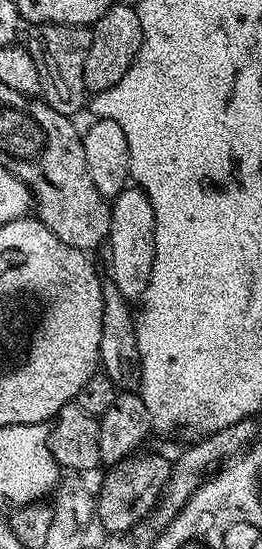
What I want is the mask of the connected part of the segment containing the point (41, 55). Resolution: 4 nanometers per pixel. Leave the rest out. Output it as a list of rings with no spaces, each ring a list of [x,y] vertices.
[[[38,24],[32,31],[27,47],[31,58],[35,58],[35,70],[39,70],[40,99],[59,114],[76,117],[76,112],[87,104],[83,62],[87,62],[87,50],[91,50],[92,27],[84,24]]]

